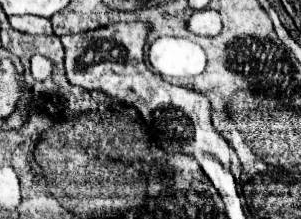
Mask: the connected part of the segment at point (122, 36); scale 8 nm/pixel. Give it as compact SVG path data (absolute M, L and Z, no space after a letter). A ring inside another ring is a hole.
M119 22L119 24L99 28L99 30L61 36L61 42L63 42L63 48L65 48L65 62L67 62L67 80L73 86L81 86L85 90L99 90L113 100L119 100L123 104L133 106L141 114L143 126L145 126L147 134L151 136L151 140L157 146L161 146L165 152L169 152L169 154L189 154L189 156L209 154L209 156L215 156L225 168L229 168L231 146L211 124L211 104L209 104L209 100L197 90L189 90L189 88L165 82L159 74L155 74L147 68L143 48L145 48L149 32L151 32L149 22Z

